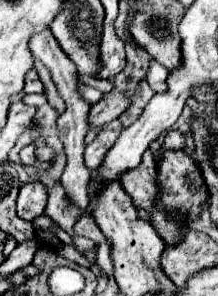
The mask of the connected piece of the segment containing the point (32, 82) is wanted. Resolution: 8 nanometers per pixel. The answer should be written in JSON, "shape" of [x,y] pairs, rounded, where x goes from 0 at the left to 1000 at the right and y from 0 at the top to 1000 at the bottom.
{"shape":[[[138,236],[128,250],[119,250],[119,277],[110,277],[110,311],[174,311],[174,318],[193,318],[202,311],[202,284],[193,284],[193,270],[174,264],[174,243],[165,236]]]}

